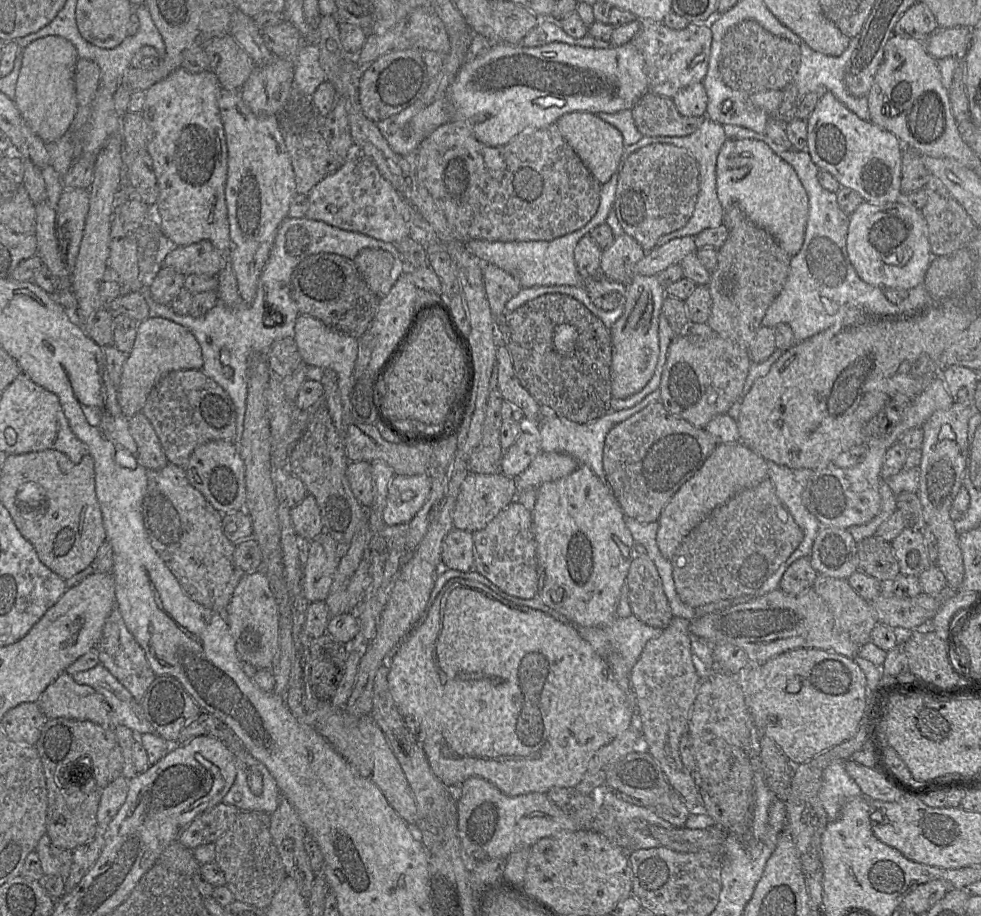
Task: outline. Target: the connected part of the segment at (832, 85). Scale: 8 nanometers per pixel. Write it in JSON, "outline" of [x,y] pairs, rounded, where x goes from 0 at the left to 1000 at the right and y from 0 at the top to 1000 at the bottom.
{"outline":[[[876,37],[867,41],[863,53],[856,61],[846,61],[828,55],[822,47],[814,49],[817,55],[817,66],[814,75],[809,85],[809,92],[814,102],[815,110],[827,100],[847,100],[858,114],[866,121],[872,123],[881,132],[888,132],[888,126],[885,117],[885,105],[872,106],[861,96],[860,80],[863,69],[865,68],[871,55],[876,46]]]}

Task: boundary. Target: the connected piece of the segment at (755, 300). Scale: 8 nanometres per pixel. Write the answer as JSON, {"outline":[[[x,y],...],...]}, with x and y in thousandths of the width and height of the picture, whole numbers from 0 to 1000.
{"outline":[[[747,224],[739,229],[737,245],[742,251],[742,259],[732,272],[731,290],[725,297],[725,305],[722,310],[726,324],[726,335],[721,354],[729,365],[764,381],[773,359],[777,356],[777,348],[782,337],[801,310],[807,281],[796,271],[782,251],[764,240],[752,224]]]}

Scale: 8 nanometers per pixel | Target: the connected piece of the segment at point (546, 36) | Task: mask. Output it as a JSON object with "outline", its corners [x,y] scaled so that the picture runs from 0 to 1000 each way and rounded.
{"outline":[[[550,21],[550,24],[532,43],[530,49],[550,51],[564,46],[599,52],[621,52],[624,50],[622,45],[615,45],[600,37],[593,41],[584,41],[574,33],[569,24],[562,21]]]}

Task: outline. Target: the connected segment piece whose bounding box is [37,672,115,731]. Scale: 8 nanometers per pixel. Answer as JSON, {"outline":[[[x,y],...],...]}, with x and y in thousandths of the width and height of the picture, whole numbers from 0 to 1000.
{"outline":[[[67,734],[47,750],[38,769],[48,785],[93,787],[115,798],[117,795],[106,760],[90,748],[76,745]]]}

